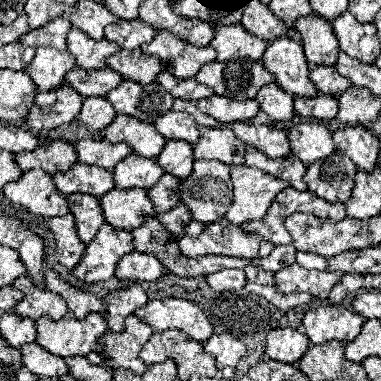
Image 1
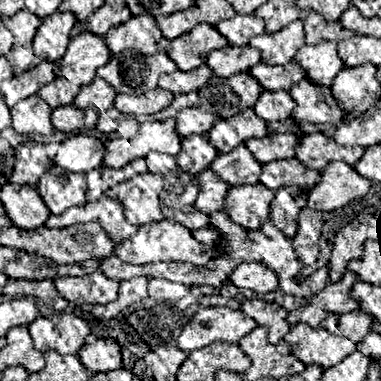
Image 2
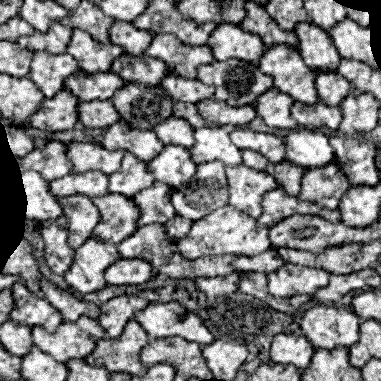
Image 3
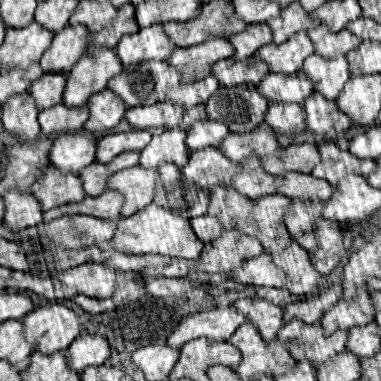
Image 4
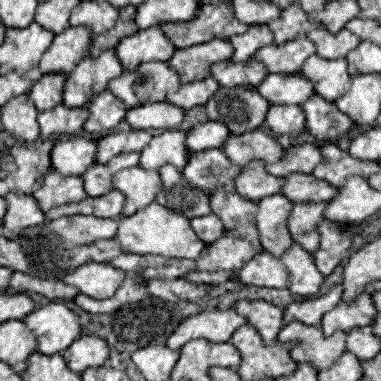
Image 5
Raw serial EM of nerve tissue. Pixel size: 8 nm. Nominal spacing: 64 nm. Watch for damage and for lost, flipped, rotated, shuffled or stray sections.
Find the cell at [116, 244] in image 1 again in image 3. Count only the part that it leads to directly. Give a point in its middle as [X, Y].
[86, 275]

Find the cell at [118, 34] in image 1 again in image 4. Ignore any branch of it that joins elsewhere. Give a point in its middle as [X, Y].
[246, 44]

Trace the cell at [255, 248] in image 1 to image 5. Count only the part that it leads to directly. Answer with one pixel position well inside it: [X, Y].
[156, 231]

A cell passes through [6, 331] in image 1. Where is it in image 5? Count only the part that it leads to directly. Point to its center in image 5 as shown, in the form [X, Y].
[361, 342]

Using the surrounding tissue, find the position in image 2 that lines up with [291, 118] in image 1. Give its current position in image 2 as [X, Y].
[99, 126]

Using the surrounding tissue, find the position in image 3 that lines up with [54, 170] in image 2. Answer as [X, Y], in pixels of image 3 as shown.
[336, 162]

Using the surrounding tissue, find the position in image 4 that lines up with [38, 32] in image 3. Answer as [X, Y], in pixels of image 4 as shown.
[342, 32]

